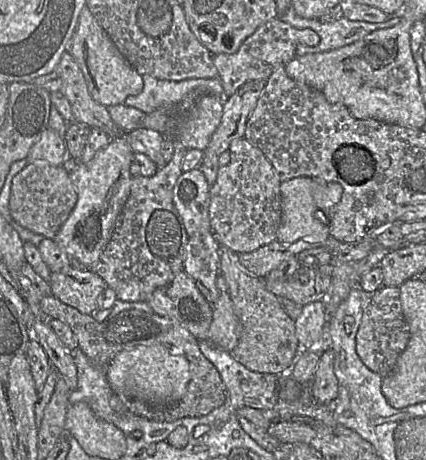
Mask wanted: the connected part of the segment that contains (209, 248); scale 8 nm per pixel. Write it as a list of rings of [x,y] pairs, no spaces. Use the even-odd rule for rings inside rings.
[[[199,167],[183,171],[174,185],[173,201],[189,236],[183,271],[197,282],[199,289],[210,302],[215,302],[220,296],[220,290],[216,284],[220,273],[220,244],[210,224],[210,186]]]

